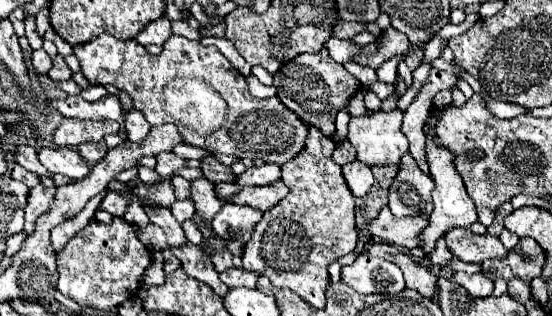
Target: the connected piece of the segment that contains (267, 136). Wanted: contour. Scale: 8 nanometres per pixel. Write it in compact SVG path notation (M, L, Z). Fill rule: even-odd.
M101 34L91 42L73 46L73 54L81 64L81 74L91 86L113 84L127 92L133 100L133 106L145 114L151 126L169 124L169 116L173 116L177 120L173 124L191 128L179 128L185 144L213 154L233 154L251 160L261 158L263 162L273 162L279 166L295 158L305 146L307 126L299 120L299 116L287 110L277 96L267 100L251 96L245 78L229 66L229 60L215 46L201 46L199 42L171 36L163 44L163 52L153 56L137 40L123 42L111 34ZM197 78L203 78L205 82Z

